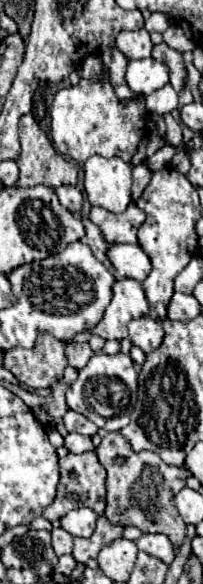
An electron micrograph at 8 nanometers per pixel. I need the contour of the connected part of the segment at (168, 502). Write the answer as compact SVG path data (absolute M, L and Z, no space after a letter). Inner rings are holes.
M120 431L108 433L100 447L96 449L96 455L104 469L108 471L106 489L108 489L108 505L104 515L110 521L120 521L122 525L134 525L148 533L164 533L172 539L176 547L184 541L184 529L186 523L180 521L180 515L176 513L176 507L172 505L172 493L178 493L186 487L184 469L166 465L156 453L152 451L132 451L128 439Z

